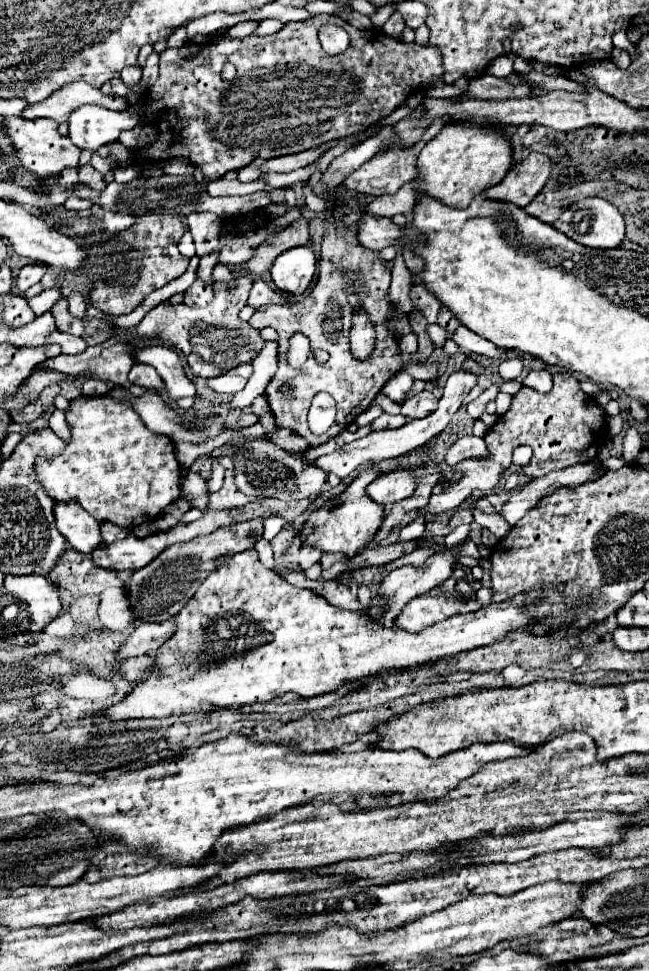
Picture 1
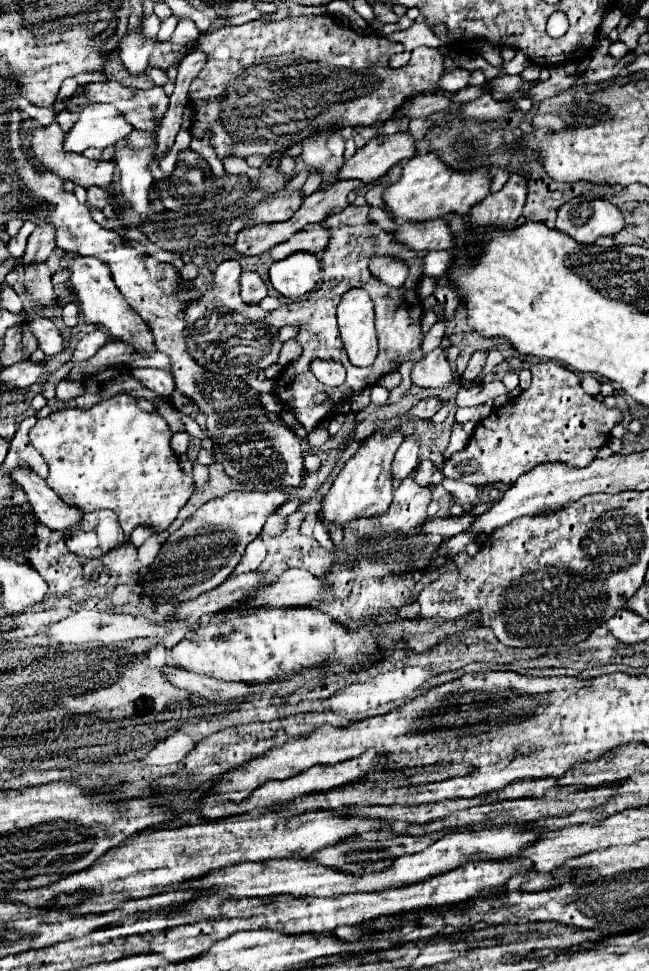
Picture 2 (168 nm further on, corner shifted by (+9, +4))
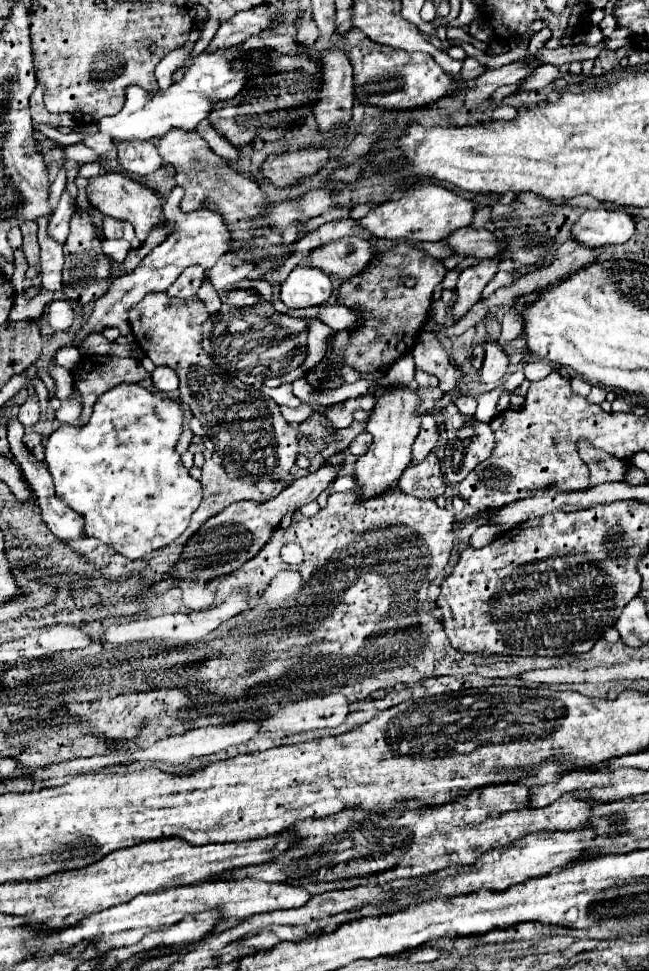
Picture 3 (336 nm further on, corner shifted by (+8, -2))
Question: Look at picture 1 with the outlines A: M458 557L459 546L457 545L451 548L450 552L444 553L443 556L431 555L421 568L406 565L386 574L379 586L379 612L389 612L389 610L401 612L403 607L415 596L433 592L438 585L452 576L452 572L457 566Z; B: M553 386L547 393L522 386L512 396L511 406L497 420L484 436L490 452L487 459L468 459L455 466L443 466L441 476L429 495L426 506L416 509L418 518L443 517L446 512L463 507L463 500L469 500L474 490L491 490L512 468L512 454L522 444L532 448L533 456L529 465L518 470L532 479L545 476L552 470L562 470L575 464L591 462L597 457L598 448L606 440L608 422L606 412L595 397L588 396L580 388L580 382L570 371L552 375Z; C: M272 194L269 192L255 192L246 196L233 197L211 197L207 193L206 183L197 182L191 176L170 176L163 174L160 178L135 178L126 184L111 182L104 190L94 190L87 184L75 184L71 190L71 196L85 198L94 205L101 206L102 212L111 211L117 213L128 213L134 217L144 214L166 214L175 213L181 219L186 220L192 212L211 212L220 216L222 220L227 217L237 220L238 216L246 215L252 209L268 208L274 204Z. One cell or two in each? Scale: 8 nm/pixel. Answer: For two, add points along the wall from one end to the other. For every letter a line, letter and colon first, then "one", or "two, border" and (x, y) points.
A: one
B: one
C: one

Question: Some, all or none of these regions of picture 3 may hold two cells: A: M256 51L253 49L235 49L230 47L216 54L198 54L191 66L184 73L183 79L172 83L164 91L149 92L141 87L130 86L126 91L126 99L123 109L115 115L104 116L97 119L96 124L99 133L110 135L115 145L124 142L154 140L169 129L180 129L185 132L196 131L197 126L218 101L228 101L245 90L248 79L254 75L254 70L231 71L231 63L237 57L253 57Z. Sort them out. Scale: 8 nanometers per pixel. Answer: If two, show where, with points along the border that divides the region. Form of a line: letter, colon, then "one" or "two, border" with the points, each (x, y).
A: one

